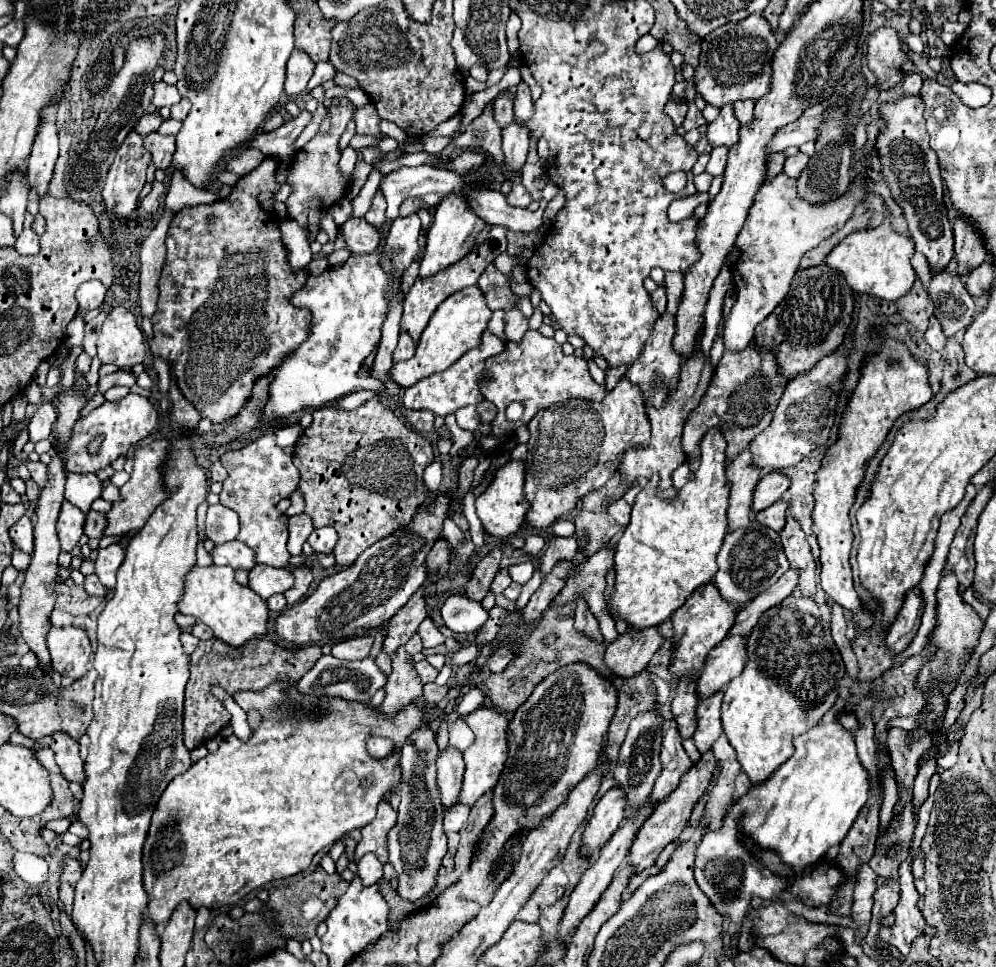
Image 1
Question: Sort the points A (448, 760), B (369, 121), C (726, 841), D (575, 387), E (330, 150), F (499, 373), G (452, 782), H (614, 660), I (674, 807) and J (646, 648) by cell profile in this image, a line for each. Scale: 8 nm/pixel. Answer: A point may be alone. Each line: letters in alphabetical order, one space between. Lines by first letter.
A G
B
C
D F
E
H J
I

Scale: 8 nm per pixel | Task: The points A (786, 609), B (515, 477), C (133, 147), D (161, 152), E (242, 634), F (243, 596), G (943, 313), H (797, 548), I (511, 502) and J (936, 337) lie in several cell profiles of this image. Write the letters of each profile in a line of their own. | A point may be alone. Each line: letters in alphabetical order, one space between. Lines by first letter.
A
B I
C
D
E F
G
H
J

